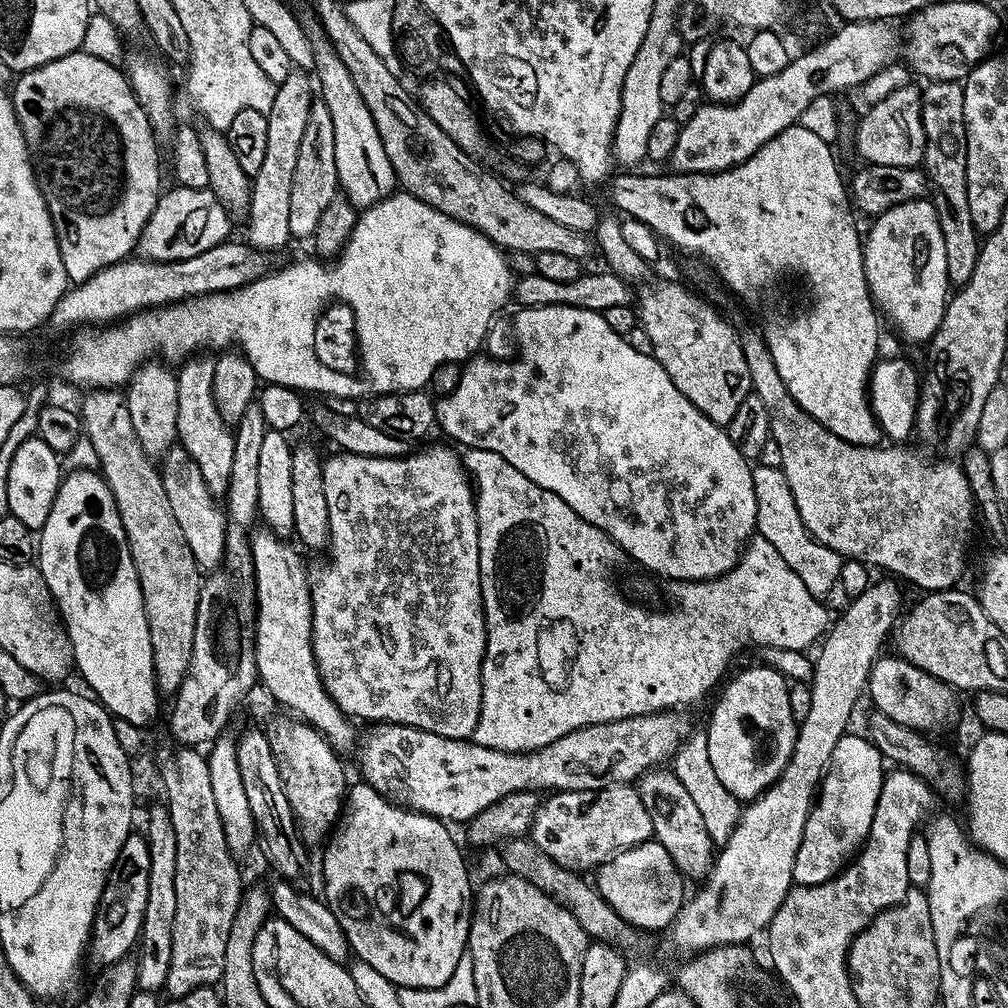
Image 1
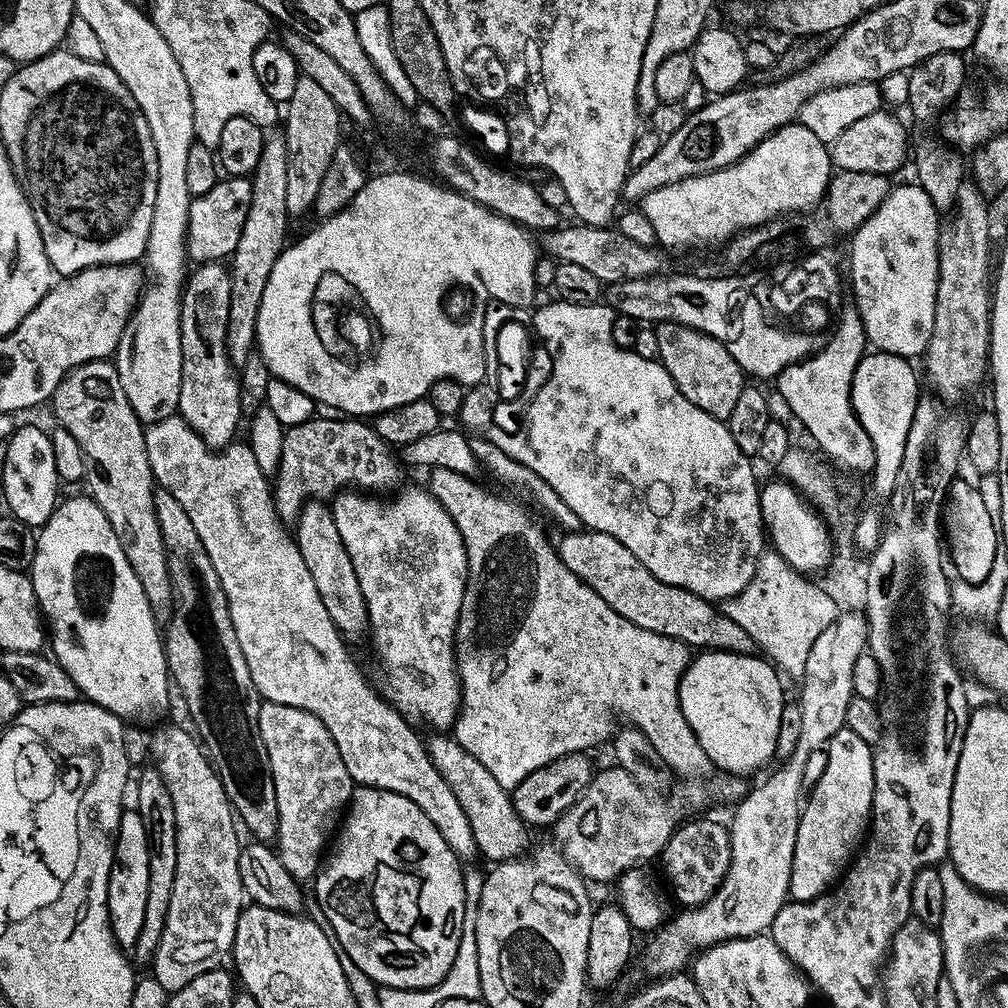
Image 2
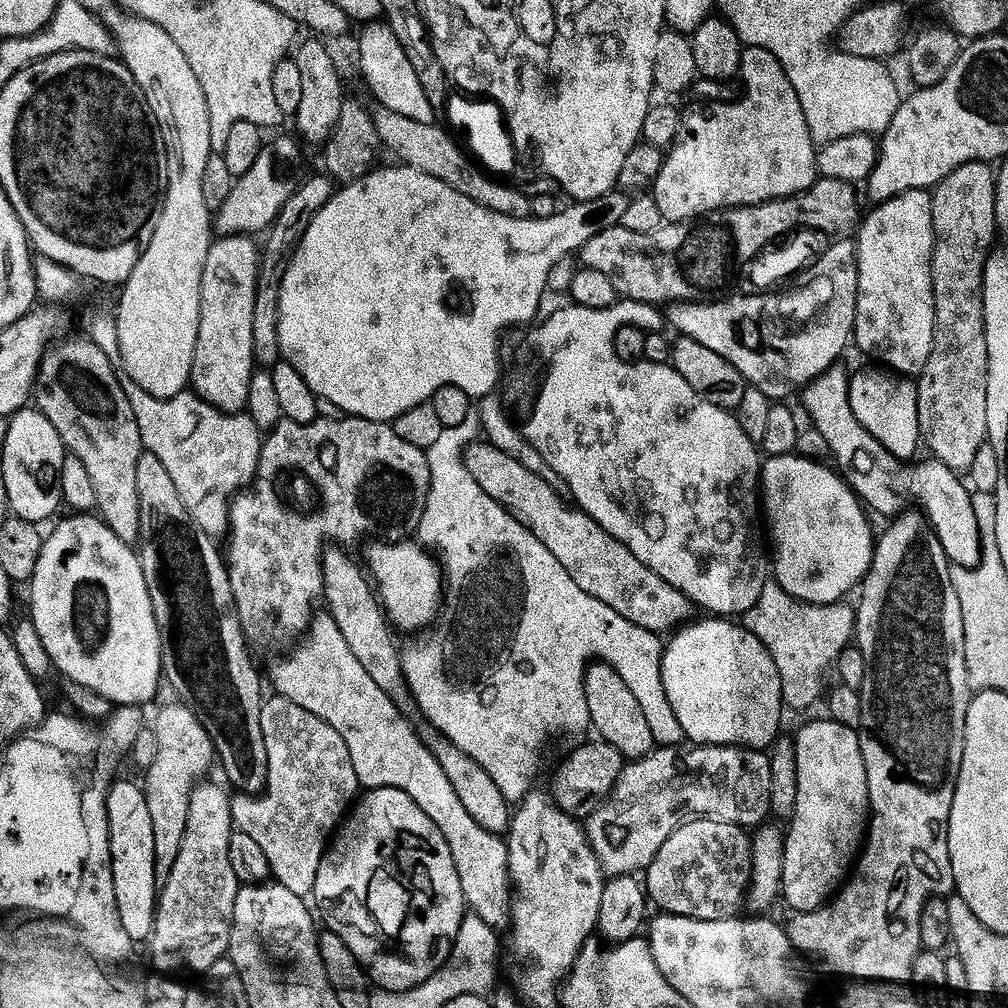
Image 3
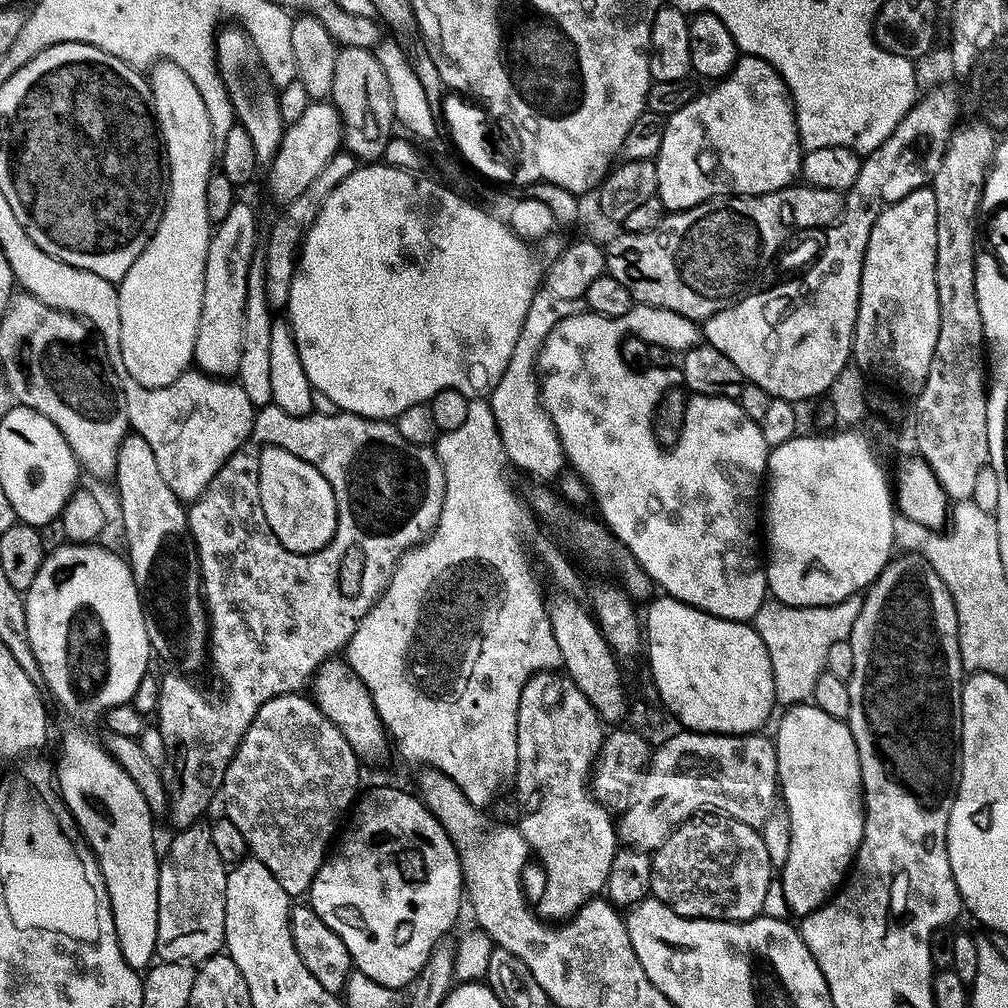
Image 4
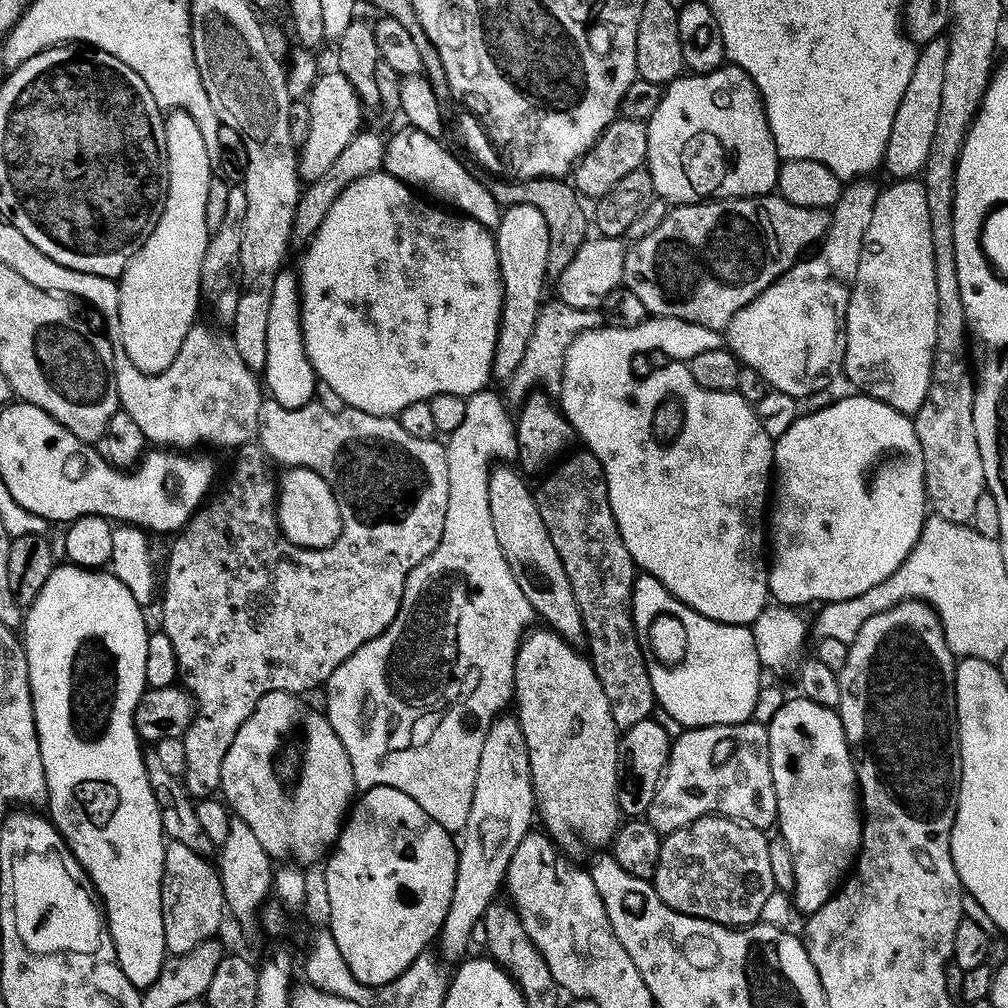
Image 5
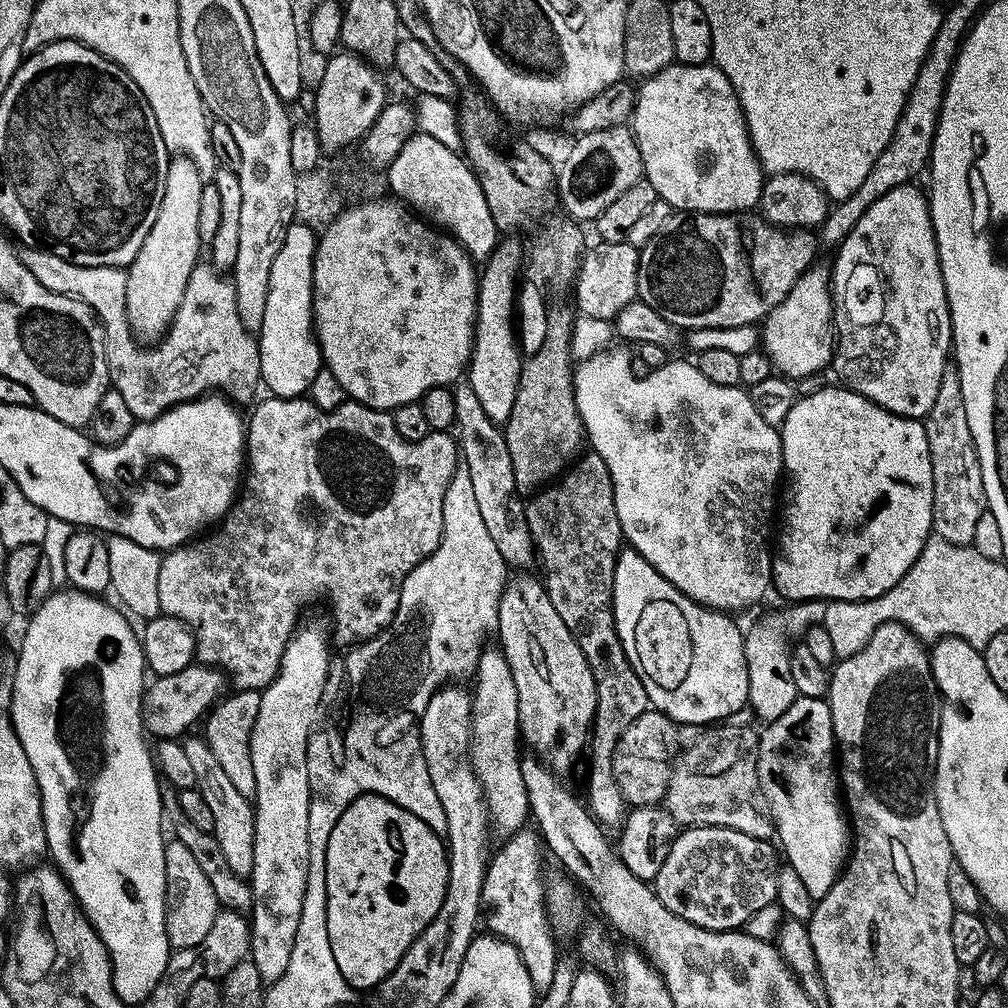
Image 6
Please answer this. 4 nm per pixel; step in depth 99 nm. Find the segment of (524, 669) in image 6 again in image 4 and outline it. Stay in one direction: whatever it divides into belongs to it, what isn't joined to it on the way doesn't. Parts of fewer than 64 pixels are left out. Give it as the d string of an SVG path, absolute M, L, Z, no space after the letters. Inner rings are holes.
M545 670L543 672L535 672L530 679L528 679L520 695L518 718L516 719L518 758L516 759L514 785L516 784L516 804L520 807L521 814L524 815L524 817L518 821L518 827L522 838L526 838L531 855L535 857L535 859L537 856L537 858L540 859L541 866L544 867L544 893L540 896L540 908L538 904L538 912L541 917L547 918L552 922L567 921L569 918L575 916L580 907L588 900L599 897L601 893L605 891L607 876L610 874L610 864L614 861L618 849L617 825L614 823L613 817L610 815L608 809L605 808L604 805L599 804L590 791L592 766L596 762L596 755L600 753L600 747L604 744L605 735L606 725L604 721L600 719L598 710L594 710L594 706L586 700L586 694L582 694L582 690L578 690L578 686L572 683L572 680L567 674L561 674L556 670Z

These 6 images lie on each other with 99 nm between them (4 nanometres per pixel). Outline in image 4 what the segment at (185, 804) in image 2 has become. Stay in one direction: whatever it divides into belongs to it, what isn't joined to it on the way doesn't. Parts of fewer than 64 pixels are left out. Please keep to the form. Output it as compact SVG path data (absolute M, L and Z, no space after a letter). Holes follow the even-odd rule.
M197 822L191 828L179 829L168 844L168 853L163 853L158 874L158 934L156 956L165 964L170 962L203 962L217 955L225 947L226 926L226 880L229 865L214 846L211 827Z

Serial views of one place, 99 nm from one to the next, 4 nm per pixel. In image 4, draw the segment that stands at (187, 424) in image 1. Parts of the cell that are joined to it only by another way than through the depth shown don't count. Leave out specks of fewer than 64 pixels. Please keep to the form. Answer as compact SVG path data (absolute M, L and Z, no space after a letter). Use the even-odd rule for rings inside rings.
M236 202L230 206L230 212L226 218L222 219L222 222L215 225L212 233L212 239L208 242L208 253L206 254L206 274L204 275L204 293L202 294L202 314L198 318L198 330L196 331L196 337L194 338L194 350L192 351L192 358L195 367L199 371L206 372L210 376L217 378L232 378L236 376L238 370L238 362L242 358L242 322L244 321L244 311L246 310L246 286L248 285L248 268L253 262L254 251L258 248L258 240L256 244L256 212L248 204L242 204L242 202Z

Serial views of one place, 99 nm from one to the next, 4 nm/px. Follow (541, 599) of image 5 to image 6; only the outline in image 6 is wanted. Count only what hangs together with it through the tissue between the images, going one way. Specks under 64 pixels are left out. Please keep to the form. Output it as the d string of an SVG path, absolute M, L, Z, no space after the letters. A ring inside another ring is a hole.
M466 382L455 385L453 391L455 431L460 431L458 444L462 449L462 462L470 474L470 482L474 482L474 499L478 501L478 511L482 513L482 522L486 522L486 531L494 538L494 546L498 546L498 554L502 554L504 563L524 570L528 563L537 559L536 545L532 543L532 535L524 513L525 501L520 500L514 469L511 465L510 451L507 450L507 438L498 425L482 410L482 402L478 402L478 394Z

